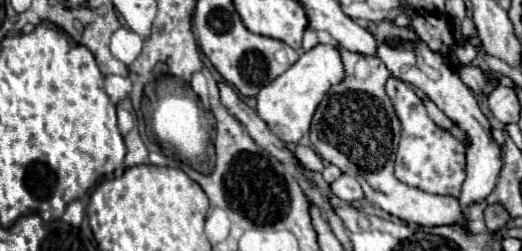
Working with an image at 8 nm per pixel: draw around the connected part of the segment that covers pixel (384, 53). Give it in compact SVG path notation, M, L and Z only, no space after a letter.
M385 20L377 24L377 28L373 30L373 36L377 36L377 46L379 46L377 52L379 52L379 58L387 64L389 72L395 78L401 78L403 82L409 82L419 90L423 90L429 96L429 100L433 100L445 112L445 116L451 122L455 122L455 126L461 132L465 132L469 142L467 180L463 184L459 202L461 206L483 202L495 190L497 178L503 168L503 152L495 142L491 134L491 124L479 110L475 96L469 92L469 88L465 88L465 84L461 84L461 78L457 76L457 70L453 68L453 64L449 64L449 60L445 60L443 56L429 52L429 48L425 48L425 44L421 44L421 40L417 40L417 36L413 36L413 32L409 32L407 28L397 28L393 26L393 22Z

